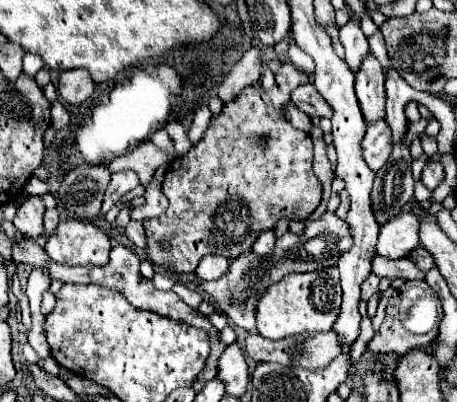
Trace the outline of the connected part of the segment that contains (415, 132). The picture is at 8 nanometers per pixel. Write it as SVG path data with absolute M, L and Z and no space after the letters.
M421 118L419 121L417 122L409 122L408 124L408 128L407 128L407 132L405 135L405 139L403 140L403 143L405 145L410 146L412 140L420 135L421 133L423 133L423 131L425 130L425 127L427 126L428 121L425 120L424 118Z

